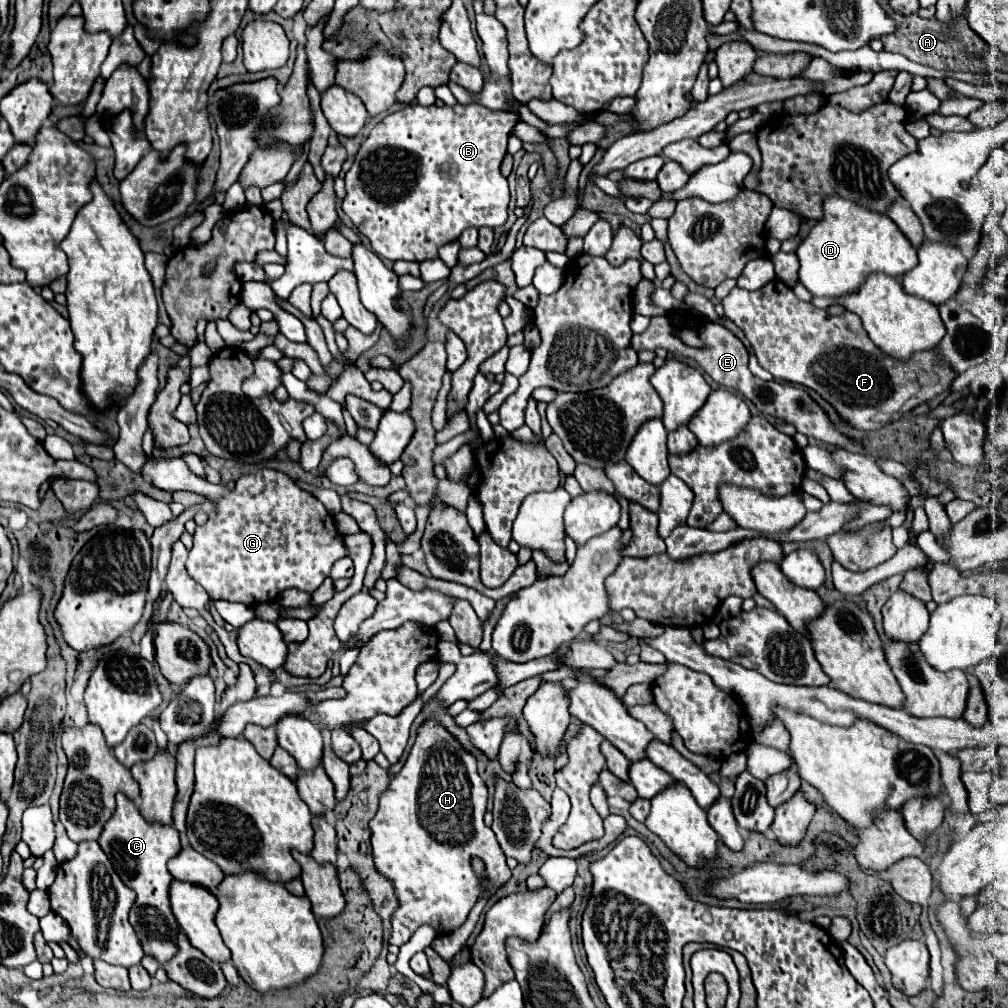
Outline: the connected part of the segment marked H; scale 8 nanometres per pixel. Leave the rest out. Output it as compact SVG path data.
M434 717L426 719L402 771L392 777L388 797L382 797L378 813L370 821L376 869L394 881L400 901L392 917L392 945L408 943L420 925L430 925L442 935L464 925L480 895L478 877L470 867L474 855L486 863L494 885L490 893L511 878L494 831L484 825L486 801L488 787L476 771L476 757L442 723Z

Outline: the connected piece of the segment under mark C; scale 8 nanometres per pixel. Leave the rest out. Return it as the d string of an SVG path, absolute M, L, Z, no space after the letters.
M116 795L116 811L112 819L104 825L104 831L98 839L100 847L106 851L106 855L112 859L112 865L126 887L132 887L136 891L136 903L130 909L130 925L134 927L144 955L154 957L158 963L168 963L178 947L176 939L180 933L180 925L176 923L176 917L172 915L170 903L168 903L168 891L174 881L170 871L166 869L168 859L176 857L182 849L180 835L174 827L148 823L134 801L130 801L126 795Z

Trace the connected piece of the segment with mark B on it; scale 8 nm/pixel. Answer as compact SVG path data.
M478 103L454 107L404 105L400 111L390 113L376 123L362 141L356 159L344 177L344 213L358 231L368 237L372 251L390 261L404 259L420 263L436 259L438 249L456 241L468 227L502 227L508 219L510 189L506 177L500 173L500 165L506 155L506 141L518 121L520 115L516 111L488 111L488 107Z

